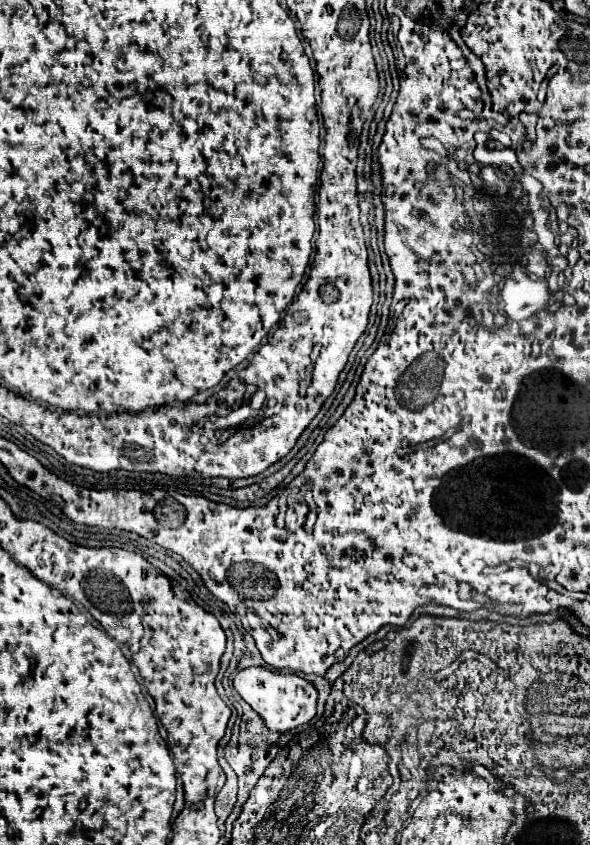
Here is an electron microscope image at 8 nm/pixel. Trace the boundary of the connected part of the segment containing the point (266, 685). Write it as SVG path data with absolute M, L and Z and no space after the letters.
M247 667L237 673L235 691L241 695L241 699L253 707L253 711L265 721L265 725L271 731L289 731L299 725L309 723L315 717L317 707L317 689L303 677L293 673L279 673L269 671L263 667Z

